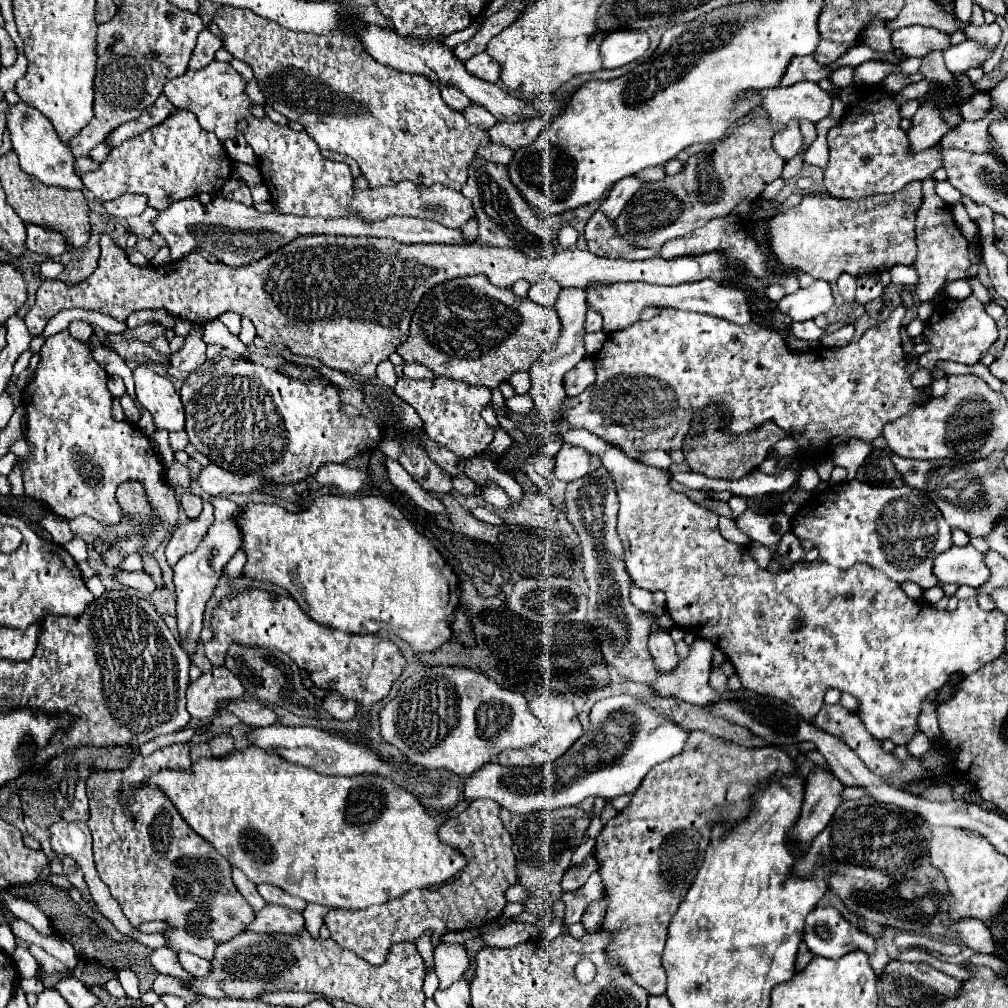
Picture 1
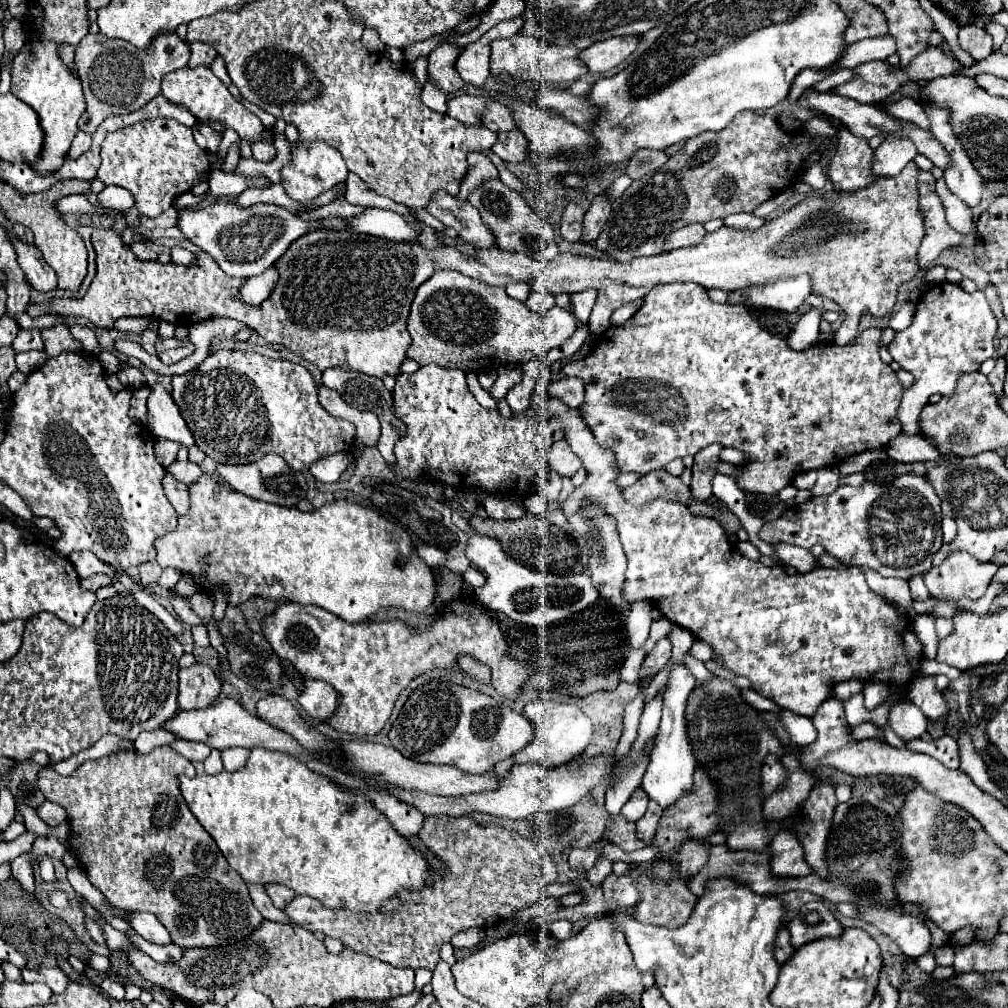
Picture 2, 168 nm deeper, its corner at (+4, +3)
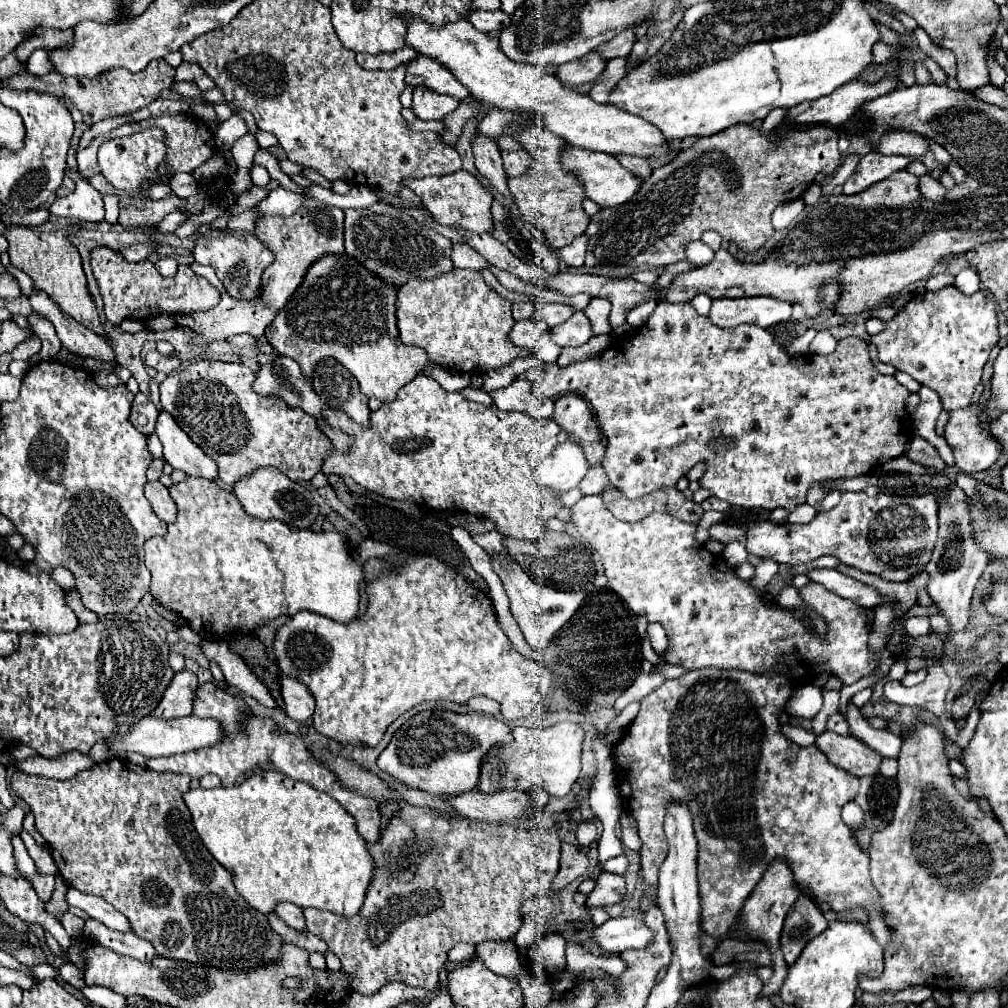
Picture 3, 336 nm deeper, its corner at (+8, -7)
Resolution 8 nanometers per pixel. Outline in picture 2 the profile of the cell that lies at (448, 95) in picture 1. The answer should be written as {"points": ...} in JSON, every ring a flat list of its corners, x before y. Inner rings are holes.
{"points":[[455,95,453,99,447,101,447,115,465,123,465,125,475,125,479,123,479,115,485,109,485,101,479,101,479,97,471,95]]}

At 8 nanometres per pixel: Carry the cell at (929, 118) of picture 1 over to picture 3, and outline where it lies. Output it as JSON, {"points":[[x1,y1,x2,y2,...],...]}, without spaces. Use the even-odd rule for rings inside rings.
{"points":[[871,151,869,155,865,155,857,169,853,171,853,175,847,179,847,183,843,185,843,193,845,195,853,195,853,193,861,193,865,189,869,189,871,185,875,185,877,181,887,179,891,173,905,169,909,165,909,157,883,157,877,151]]}

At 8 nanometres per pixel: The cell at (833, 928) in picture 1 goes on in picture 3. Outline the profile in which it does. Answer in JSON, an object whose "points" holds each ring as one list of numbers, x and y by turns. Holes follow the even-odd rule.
{"points":[[799,895,793,903,781,933,781,949,787,965,793,965,803,947,827,929,827,919,807,895]]}

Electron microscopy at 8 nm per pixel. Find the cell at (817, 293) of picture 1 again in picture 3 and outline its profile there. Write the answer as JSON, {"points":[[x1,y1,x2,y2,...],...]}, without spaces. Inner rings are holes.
{"points":[[743,297,743,299,713,299,709,319,723,329,743,323,771,327,791,317,791,303,773,297]]}

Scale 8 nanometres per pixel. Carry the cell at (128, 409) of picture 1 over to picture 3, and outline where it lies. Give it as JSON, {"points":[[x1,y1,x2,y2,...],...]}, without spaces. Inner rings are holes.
{"points":[[139,393,135,395,135,401,133,401,133,409,131,409,131,425,145,433,145,435,151,435,155,431,155,421,159,417,159,411,157,407,151,403,151,399,145,395,145,393]]}

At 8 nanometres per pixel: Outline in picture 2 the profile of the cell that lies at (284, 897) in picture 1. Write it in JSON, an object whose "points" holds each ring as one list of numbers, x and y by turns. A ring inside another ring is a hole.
{"points":[[265,885,265,891,271,897,273,905,279,907,279,909,283,909,283,905,287,905,295,899,295,893,289,887,283,887,283,885]]}

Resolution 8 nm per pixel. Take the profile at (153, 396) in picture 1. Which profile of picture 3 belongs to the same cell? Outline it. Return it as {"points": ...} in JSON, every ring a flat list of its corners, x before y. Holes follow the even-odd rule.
{"points":[[161,411,157,419,155,433,159,441,163,443,163,459,173,469,179,469,189,477,203,477,203,479,213,479,213,481,219,479,217,463,211,457,207,457,199,449,199,445,195,445,185,435,185,431,181,431,175,419,171,419,171,415,167,415,165,411]]}

